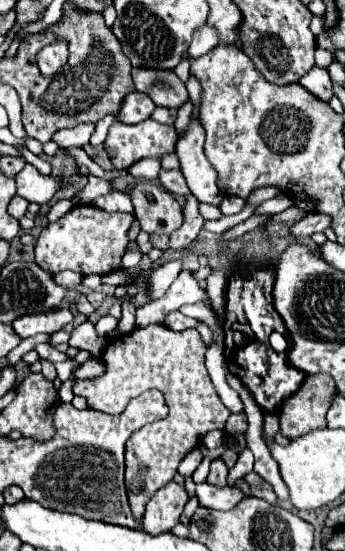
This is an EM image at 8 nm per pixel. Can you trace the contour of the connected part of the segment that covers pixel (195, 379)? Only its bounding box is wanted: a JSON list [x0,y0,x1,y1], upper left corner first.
[74,325,230,523]

